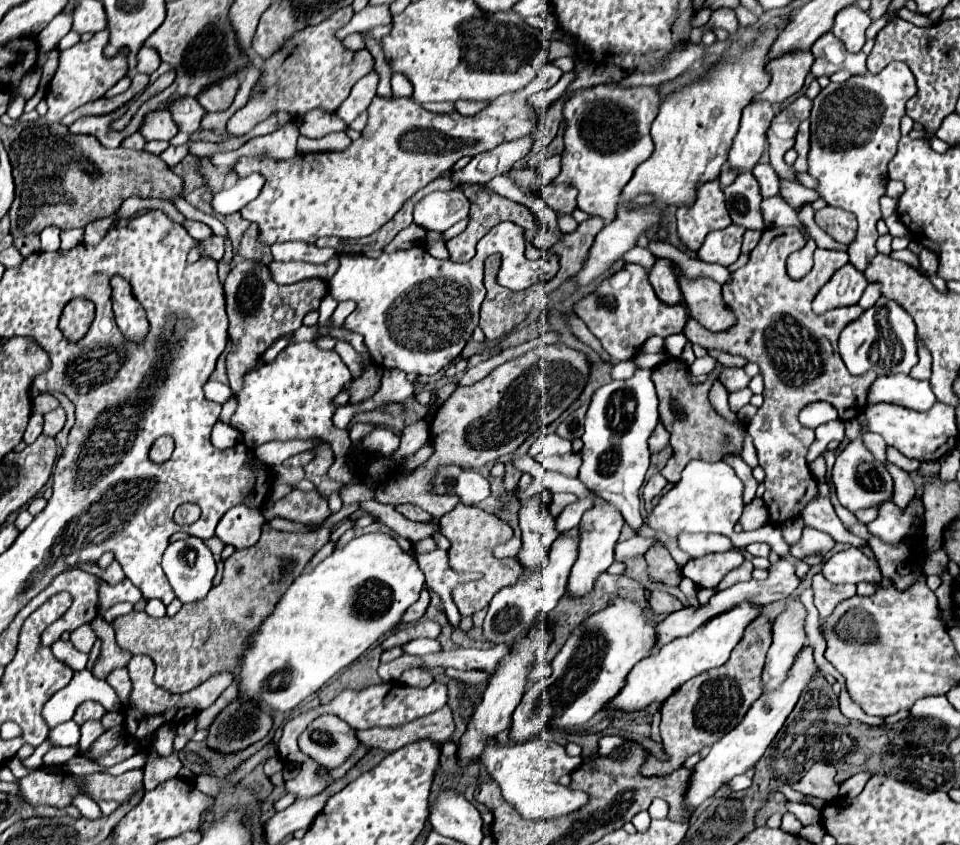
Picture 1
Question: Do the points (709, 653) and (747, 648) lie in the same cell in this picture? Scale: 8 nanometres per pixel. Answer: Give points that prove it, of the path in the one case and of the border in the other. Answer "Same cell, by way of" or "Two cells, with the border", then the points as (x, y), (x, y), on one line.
Two cells, with the border (673, 694), (691, 678), (707, 670), (725, 665), (725, 662), (730, 658), (733, 648), (736, 648), (739, 640), (742, 640), (748, 625), (760, 615)

